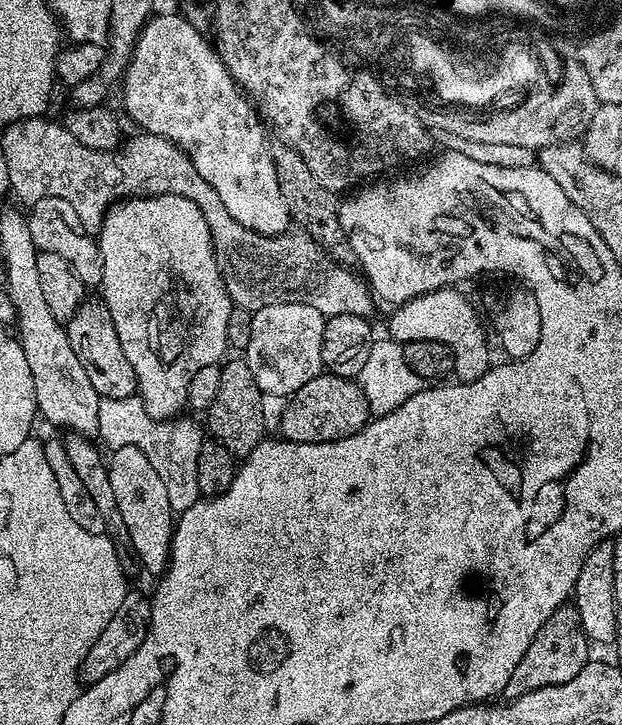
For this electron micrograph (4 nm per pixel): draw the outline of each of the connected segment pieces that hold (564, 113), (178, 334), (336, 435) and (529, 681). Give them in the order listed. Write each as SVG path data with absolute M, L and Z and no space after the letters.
M579 59L563 61L562 80L572 88L566 89L565 92L551 90L544 96L524 98L521 104L516 104L505 112L496 112L485 120L480 114L469 114L464 110L442 110L438 117L425 111L422 119L425 125L436 127L437 133L458 134L458 138L470 138L474 142L495 142L495 144L522 146L533 150L551 144L570 144L579 141L588 131L588 124L596 112L598 101L594 94L594 86L590 84L590 74L586 72Z
M174 194L165 196L138 196L130 200L121 200L109 208L104 216L104 225L98 233L100 253L104 259L104 282L102 285L102 299L110 310L110 318L114 318L114 330L118 330L118 342L122 342L122 354L126 354L130 366L134 366L138 399L144 404L144 409L156 420L170 420L181 415L180 411L188 408L188 391L190 378L202 370L202 366L220 364L223 352L229 351L226 338L226 326L230 326L230 310L234 307L228 291L224 285L224 276L220 273L220 262L216 258L216 247L212 244L210 226L206 226L206 218L202 210L190 198L182 198Z
M321 374L310 378L302 390L287 401L280 416L279 435L299 444L321 444L358 434L368 425L370 411L367 396L355 379L346 376Z
M575 603L563 604L534 634L534 642L526 646L526 654L522 654L522 662L514 666L514 674L510 674L510 682L506 682L503 695L508 700L516 700L524 694L534 690L542 690L546 686L562 686L562 682L570 682L570 678L578 675L578 670L586 666L590 659L590 641L582 630L582 618L578 618Z

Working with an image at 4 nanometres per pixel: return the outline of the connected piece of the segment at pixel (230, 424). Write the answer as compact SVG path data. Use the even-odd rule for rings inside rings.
M236 358L223 365L220 369L222 383L218 386L218 394L214 402L208 407L206 419L208 419L207 431L211 439L226 446L233 456L246 458L265 439L264 432L264 403L266 397L258 390L258 382L254 382L254 373L250 371L248 361ZM212 431L212 432L210 432Z

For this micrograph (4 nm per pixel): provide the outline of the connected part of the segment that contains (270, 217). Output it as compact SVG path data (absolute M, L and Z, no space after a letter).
M173 12L165 16L153 15L140 31L136 49L122 77L124 108L141 133L149 132L178 145L194 162L198 174L214 186L214 194L222 198L222 206L226 206L242 226L263 236L282 236L289 231L290 213L278 186L273 149L268 148L268 140L264 137L265 125L251 99L242 94L236 79L226 70L215 47L204 41L205 33L195 28L183 14Z

